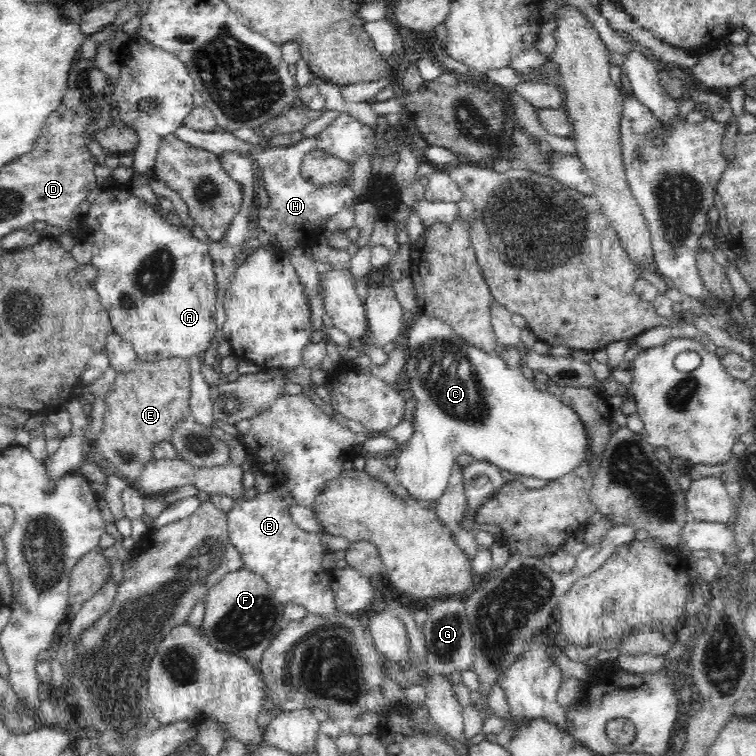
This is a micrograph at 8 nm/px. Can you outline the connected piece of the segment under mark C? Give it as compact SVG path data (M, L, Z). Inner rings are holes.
M420 312L417 315L418 318L415 319L412 326L404 332L404 343L408 347L408 360L404 368L403 377L407 383L408 396L412 396L417 403L415 420L412 424L414 432L413 436L408 440L407 446L400 450L396 467L394 468L395 479L398 480L402 488L408 490L413 499L422 504L429 504L430 501L436 501L437 504L444 489L447 487L452 465L457 462L460 455L470 455L474 459L494 464L495 467L501 468L501 470L509 470L516 475L521 474L522 476L533 478L538 484L546 480L561 479L562 476L576 470L577 467L580 467L582 463L589 459L589 450L592 448L592 442L589 440L589 433L586 432L581 418L578 417L578 414L572 408L569 408L567 404L564 404L556 396L535 388L534 382L527 380L520 368L513 369L508 367L506 361L499 357L498 352L485 353L483 350L467 343L461 336L456 335L442 320L424 316Z

